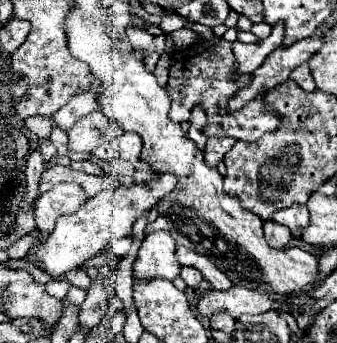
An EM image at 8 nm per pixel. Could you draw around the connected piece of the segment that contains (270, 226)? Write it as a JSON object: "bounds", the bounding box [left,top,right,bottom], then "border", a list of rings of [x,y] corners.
{"bounds":[264,221,292,249],"border":[[[266,221],[264,223],[264,237],[268,241],[270,247],[274,249],[284,249],[290,245],[292,241],[292,235],[290,235],[290,229],[284,227],[284,225],[278,225],[274,221]]]}

